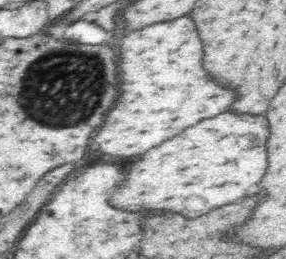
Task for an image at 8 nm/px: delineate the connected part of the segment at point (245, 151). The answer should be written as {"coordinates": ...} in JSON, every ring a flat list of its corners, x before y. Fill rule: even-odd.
{"coordinates":[[219,114,215,118,203,120,189,130,183,130,177,134,177,138,171,138,163,142,161,146,145,152,141,160,133,162,129,166,127,178,111,196,111,204,121,210,133,210,133,212,145,212,145,210,171,210,177,214,183,214,187,218,197,218,201,214,207,214,215,206,231,204,245,194,253,192,253,186,259,184,267,170,267,152,265,152,265,138,269,136,269,126,265,116,249,116,249,114]]}

